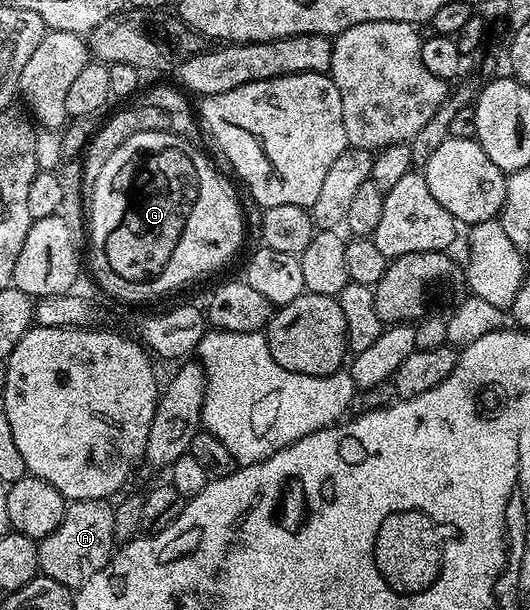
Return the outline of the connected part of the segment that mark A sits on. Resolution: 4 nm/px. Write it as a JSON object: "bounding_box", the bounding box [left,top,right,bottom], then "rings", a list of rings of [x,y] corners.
{"bounding_box":[36,499,117,590],"rings":[[[86,499],[65,504],[62,523],[50,535],[39,538],[36,550],[40,573],[62,583],[67,589],[77,590],[90,575],[102,571],[111,559],[117,544],[114,535],[114,508],[107,500]]]}

